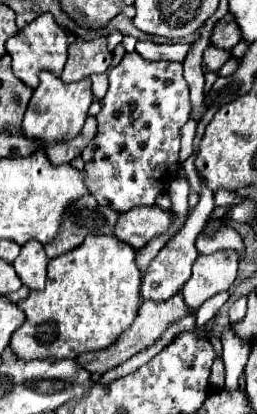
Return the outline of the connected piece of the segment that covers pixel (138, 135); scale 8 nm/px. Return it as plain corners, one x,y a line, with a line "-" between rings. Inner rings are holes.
126,53
122,57
122,61
110,71
110,87
106,97
102,99
102,111
96,115
98,119
98,133
96,137
86,145
86,149
82,151
82,159
84,159
84,169
86,169
86,185
90,189
90,193
96,197
96,201
100,205
106,205
118,213
130,211
134,207
146,207
146,205
154,205
154,199
158,193
166,193
170,181
176,177
176,165
178,165
178,151
180,151
180,127
188,121
190,117
190,91
188,91
188,83
182,75
182,63
174,63
174,61
144,61
142,57
134,57
134,53

